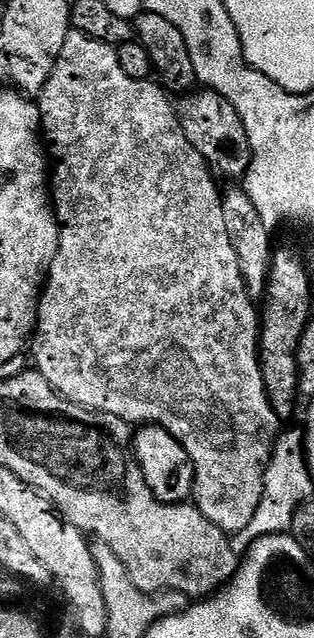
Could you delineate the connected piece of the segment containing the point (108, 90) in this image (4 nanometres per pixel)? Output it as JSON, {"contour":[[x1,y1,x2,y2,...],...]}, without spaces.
{"contour":[[71,32,63,44,63,52,59,52,59,60,47,84,40,92,39,109,43,142,51,163,51,201,61,231,59,248,47,272,41,301,37,303,37,325,31,338,32,365,44,376,47,384,55,388,55,392,75,404,101,414,110,414,130,424,152,424,171,432,171,436,183,444,193,461,192,505,226,534,232,536,239,533,251,523,263,499,264,476,273,458,275,415,261,375,259,310,254,299,249,297,241,261,239,256,235,256,231,236,227,236,221,203,222,187,217,187,218,179,203,156,191,148,191,140,187,140,177,119,174,99,156,81,131,80,131,76,127,76,119,65,116,49,108,42]]}

